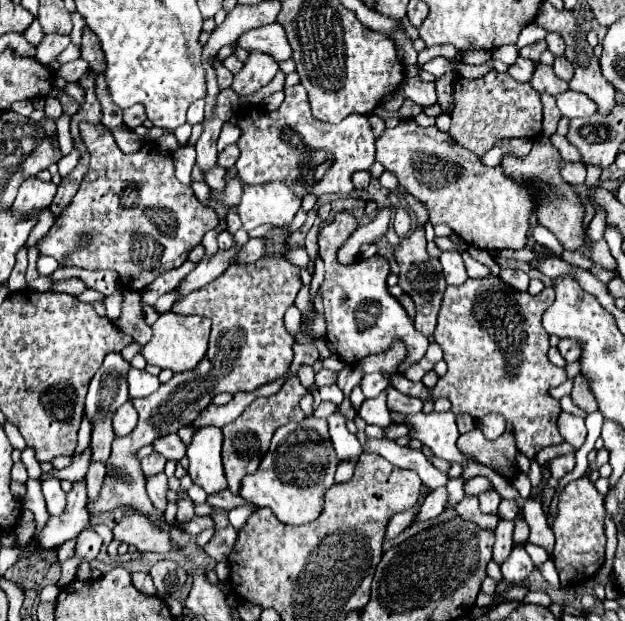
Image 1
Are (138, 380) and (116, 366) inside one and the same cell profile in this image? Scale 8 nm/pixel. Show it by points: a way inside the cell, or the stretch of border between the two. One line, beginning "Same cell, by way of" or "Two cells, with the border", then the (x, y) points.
Two cells, with the border (130, 399), (126, 375), (128, 374), (128, 371), (130, 370), (131, 366)

